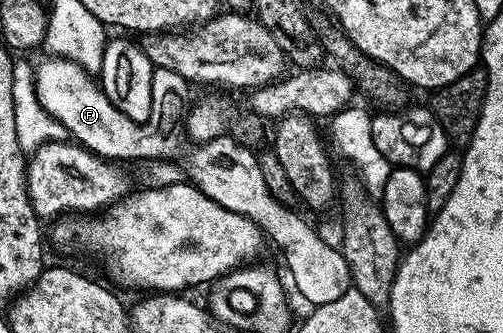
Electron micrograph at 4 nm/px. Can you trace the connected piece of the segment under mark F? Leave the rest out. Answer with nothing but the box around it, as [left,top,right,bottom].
[34,57,154,164]

